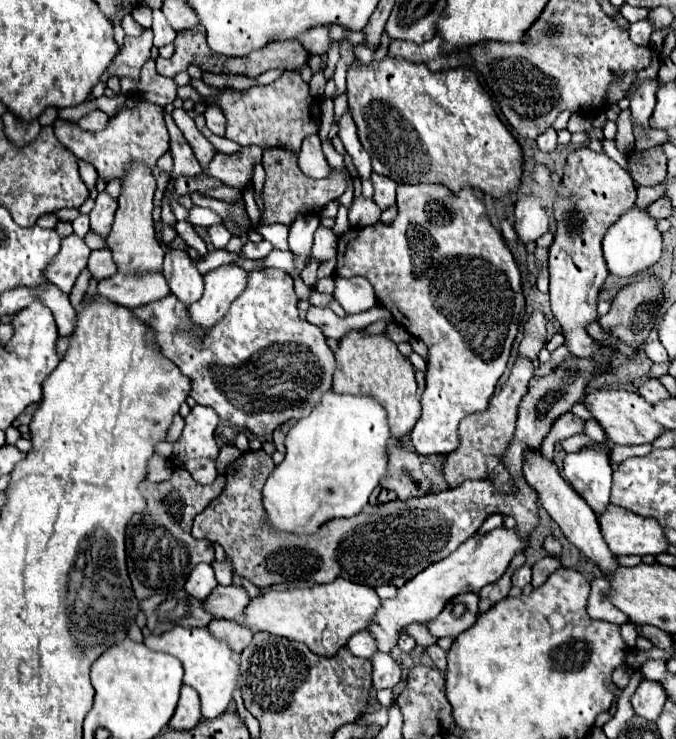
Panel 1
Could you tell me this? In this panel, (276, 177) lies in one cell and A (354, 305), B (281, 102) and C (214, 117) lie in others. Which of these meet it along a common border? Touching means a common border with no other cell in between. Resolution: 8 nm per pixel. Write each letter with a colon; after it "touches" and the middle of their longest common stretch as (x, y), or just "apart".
A: apart
B: touches (282, 148)
C: apart

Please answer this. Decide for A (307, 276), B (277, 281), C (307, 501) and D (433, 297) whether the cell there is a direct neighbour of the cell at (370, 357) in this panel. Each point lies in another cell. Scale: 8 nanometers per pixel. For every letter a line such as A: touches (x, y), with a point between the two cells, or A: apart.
A: apart
B: touches (334, 371)
C: touches (375, 399)
D: touches (418, 417)

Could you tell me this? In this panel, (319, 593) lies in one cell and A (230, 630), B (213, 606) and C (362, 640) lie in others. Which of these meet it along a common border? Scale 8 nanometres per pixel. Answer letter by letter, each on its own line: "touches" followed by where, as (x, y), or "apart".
A: touches (245, 625)
B: touches (244, 609)
C: touches (353, 635)

